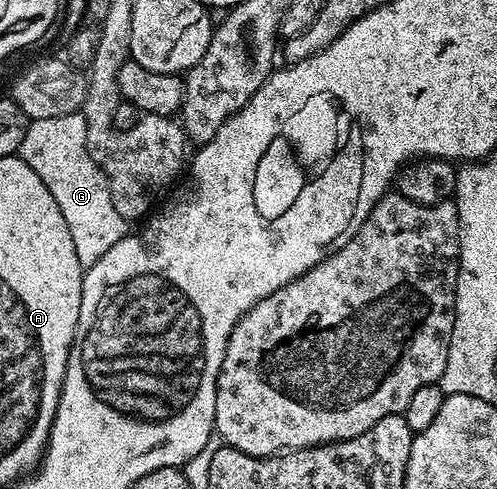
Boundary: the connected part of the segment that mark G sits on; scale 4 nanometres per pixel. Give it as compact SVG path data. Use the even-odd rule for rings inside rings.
M80 111L67 113L63 117L43 117L32 120L23 133L23 145L19 152L19 157L31 169L35 169L35 174L39 176L39 181L47 185L51 192L51 197L55 197L55 205L59 205L59 213L63 213L63 221L67 221L67 230L71 232L71 242L75 244L75 257L79 257L79 265L82 269L95 265L111 245L116 245L119 240L127 234L127 220L119 217L115 205L111 201L111 189L103 169L95 165L91 153L87 149L87 125L85 116Z

